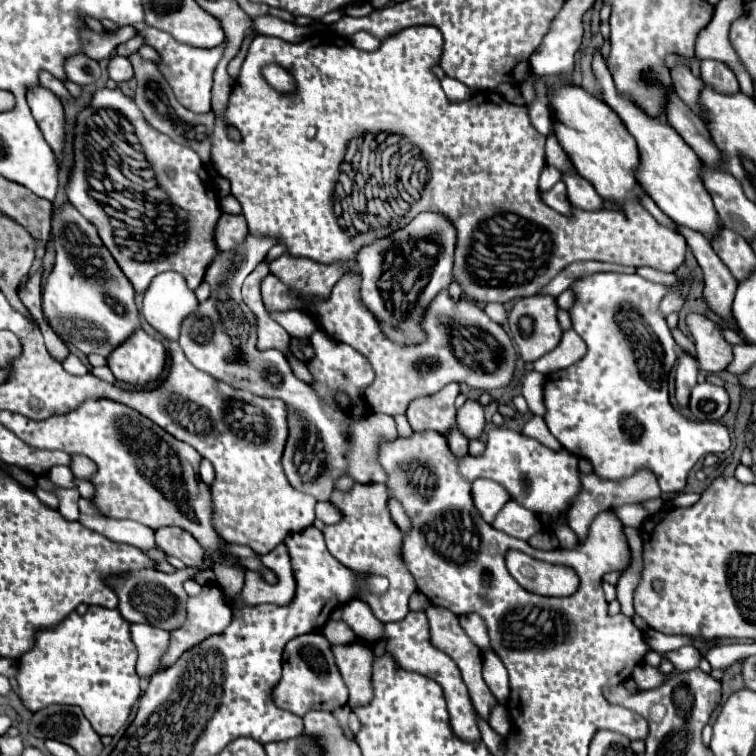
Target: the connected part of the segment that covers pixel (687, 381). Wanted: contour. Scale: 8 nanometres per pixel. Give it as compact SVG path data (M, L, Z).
M682 353L678 357L678 367L676 367L676 401L678 401L680 407L688 407L690 391L697 384L698 372L698 363L694 358L686 355L686 353Z

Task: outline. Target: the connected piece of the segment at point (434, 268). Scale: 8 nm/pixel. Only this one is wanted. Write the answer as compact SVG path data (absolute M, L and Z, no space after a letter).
M420 213L404 229L394 231L394 235L372 243L358 253L362 303L376 317L382 333L390 341L398 345L414 345L426 339L422 319L434 297L452 283L452 251L452 223L440 213Z

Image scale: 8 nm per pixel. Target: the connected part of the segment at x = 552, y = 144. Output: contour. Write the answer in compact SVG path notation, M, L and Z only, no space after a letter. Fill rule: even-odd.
M554 129L548 133L546 140L546 163L552 165L552 167L556 167L556 169L562 171L562 173L574 169L570 157L568 157L566 151L562 149L562 145L558 143L558 137L556 137L556 131L554 131Z

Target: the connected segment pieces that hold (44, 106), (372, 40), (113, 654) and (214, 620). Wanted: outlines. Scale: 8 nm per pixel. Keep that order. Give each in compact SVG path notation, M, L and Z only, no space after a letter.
M34 87L28 89L28 105L44 139L56 153L58 161L62 161L66 143L66 117L60 99L44 87Z
M358 31L358 33L354 33L350 41L352 41L354 47L364 49L364 51L374 51L374 49L380 47L380 41L378 41L374 35L366 33L366 31Z
M92 605L86 615L74 611L58 627L36 635L34 649L18 659L18 695L30 711L40 711L48 705L78 705L96 733L116 735L140 697L134 671L136 657L130 623L122 619L120 611Z
M215 584L203 586L202 593L189 596L186 603L187 620L184 627L170 633L172 643L166 659L162 659L164 667L170 667L184 651L202 643L212 635L220 635L232 621L232 610L224 594Z

